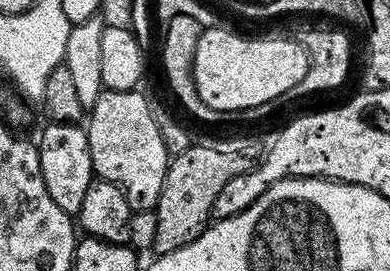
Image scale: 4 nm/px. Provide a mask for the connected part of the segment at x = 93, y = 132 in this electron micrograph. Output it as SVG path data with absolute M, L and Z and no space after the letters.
M105 90L101 92L98 102L94 102L87 120L86 131L90 142L93 173L101 180L114 182L114 186L118 186L118 190L122 190L122 194L126 194L126 202L130 202L133 212L153 211L158 198L162 194L170 153L168 147L162 142L158 122L154 122L150 100L147 100L140 93L140 90L130 92L110 92Z

